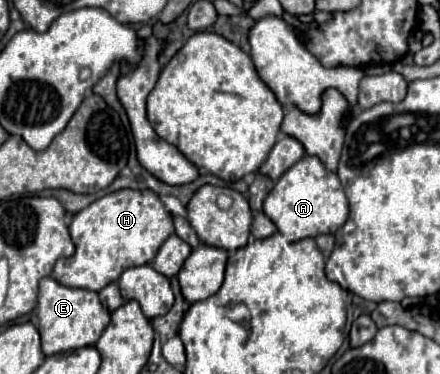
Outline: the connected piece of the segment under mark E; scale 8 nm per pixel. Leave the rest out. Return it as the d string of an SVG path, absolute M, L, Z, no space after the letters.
M47 276L39 282L37 318L39 318L41 350L45 356L53 356L83 346L95 346L97 340L101 338L101 332L109 326L111 314L101 304L97 292L83 290L83 288L69 288Z

